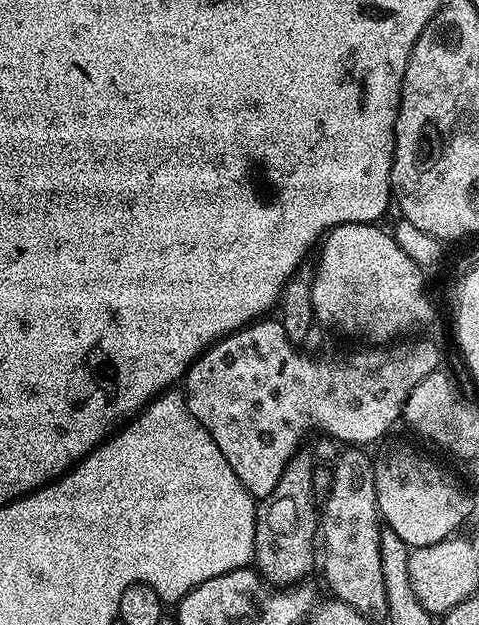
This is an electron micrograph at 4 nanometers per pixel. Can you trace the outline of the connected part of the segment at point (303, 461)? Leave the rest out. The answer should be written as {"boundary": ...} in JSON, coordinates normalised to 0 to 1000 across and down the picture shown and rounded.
{"boundary":[[[624,718],[601,738],[585,770],[576,770],[576,782],[537,806],[534,866],[530,867],[528,906],[541,920],[574,942],[595,942],[633,931],[630,926],[660,907],[660,864],[668,856],[668,811],[656,800],[651,786],[651,754],[660,749],[660,736],[645,720]]]}

